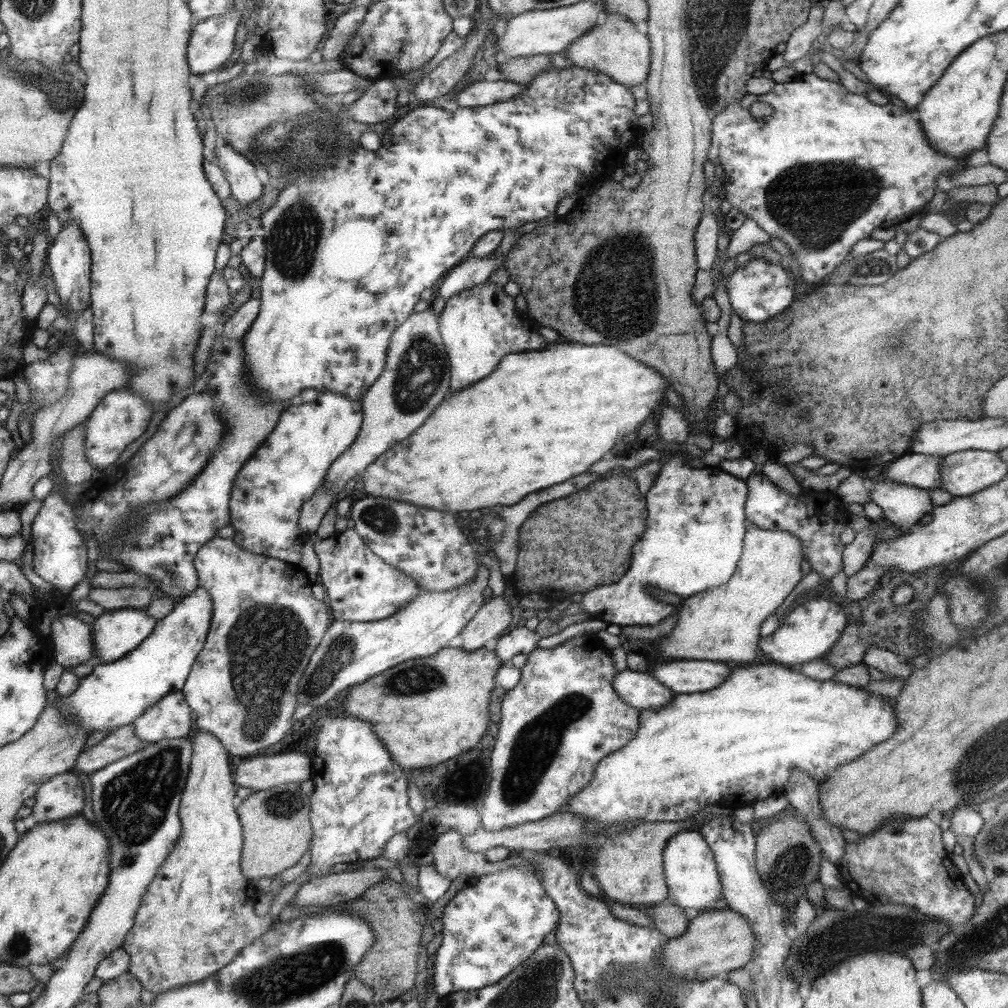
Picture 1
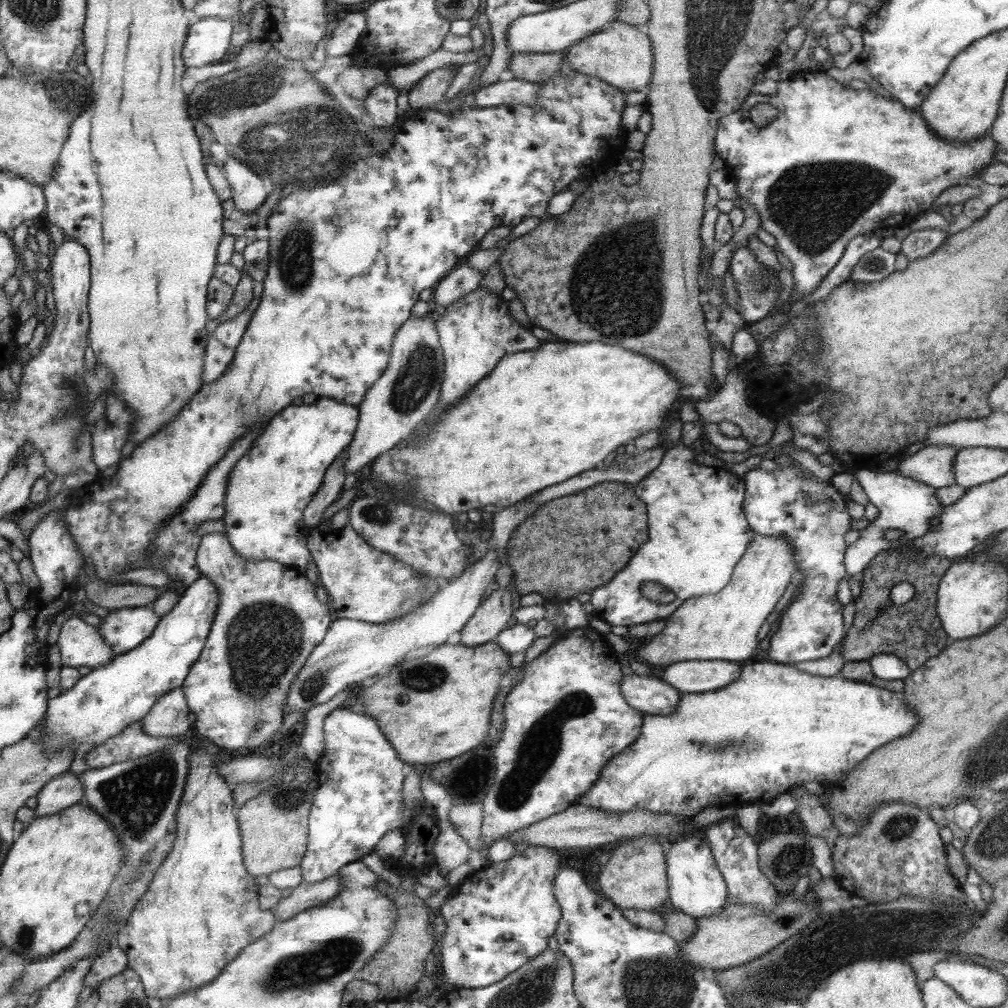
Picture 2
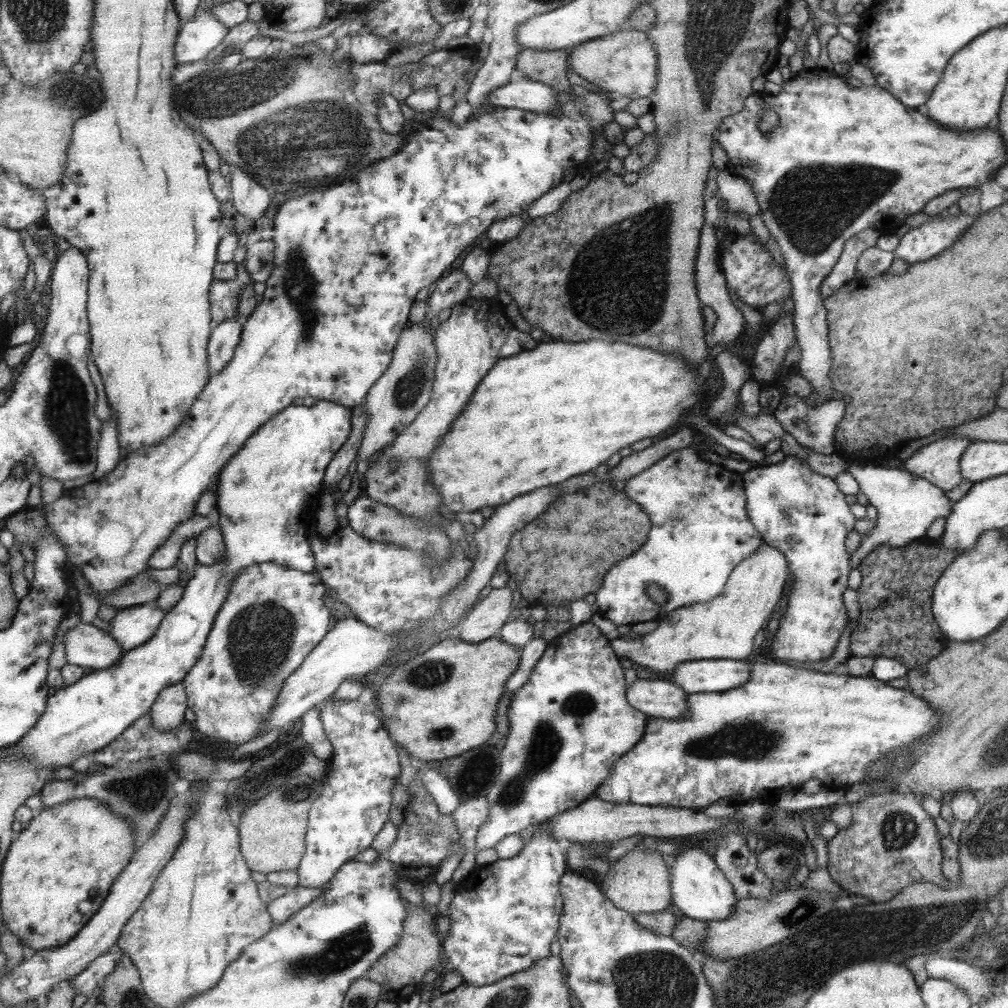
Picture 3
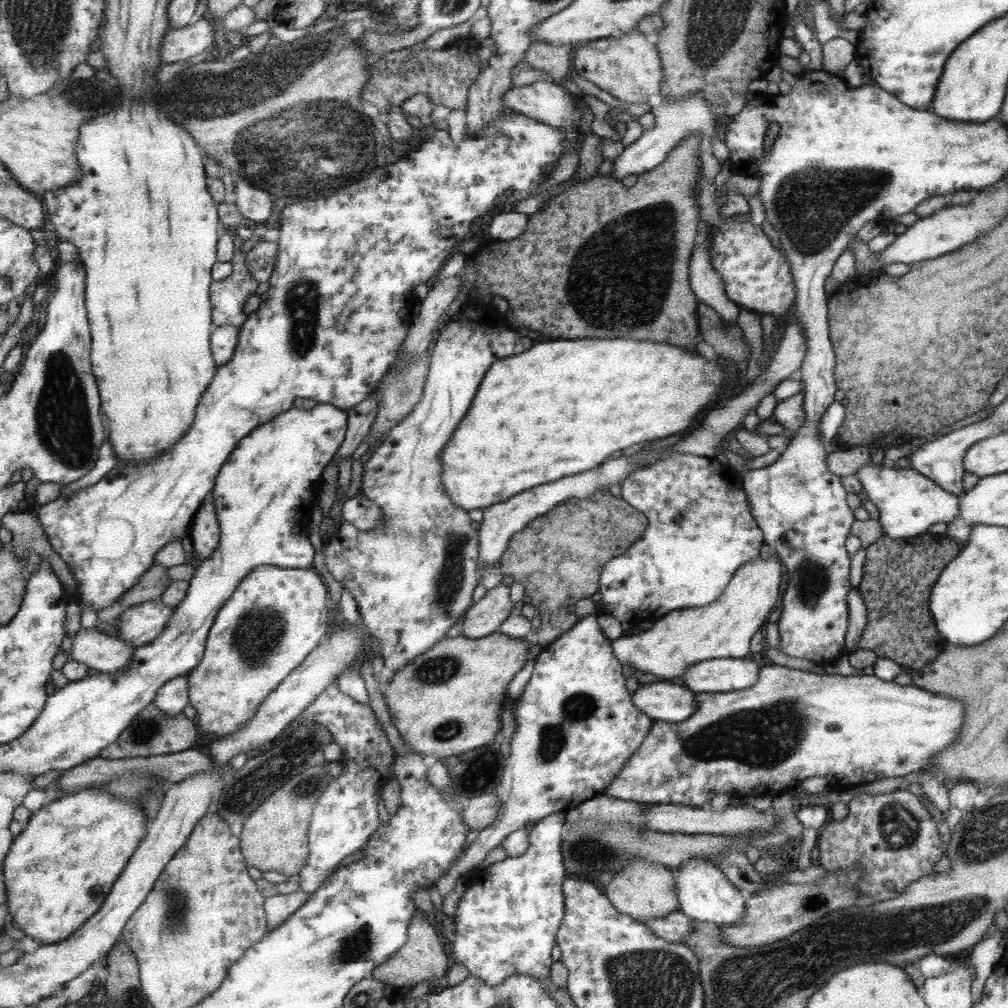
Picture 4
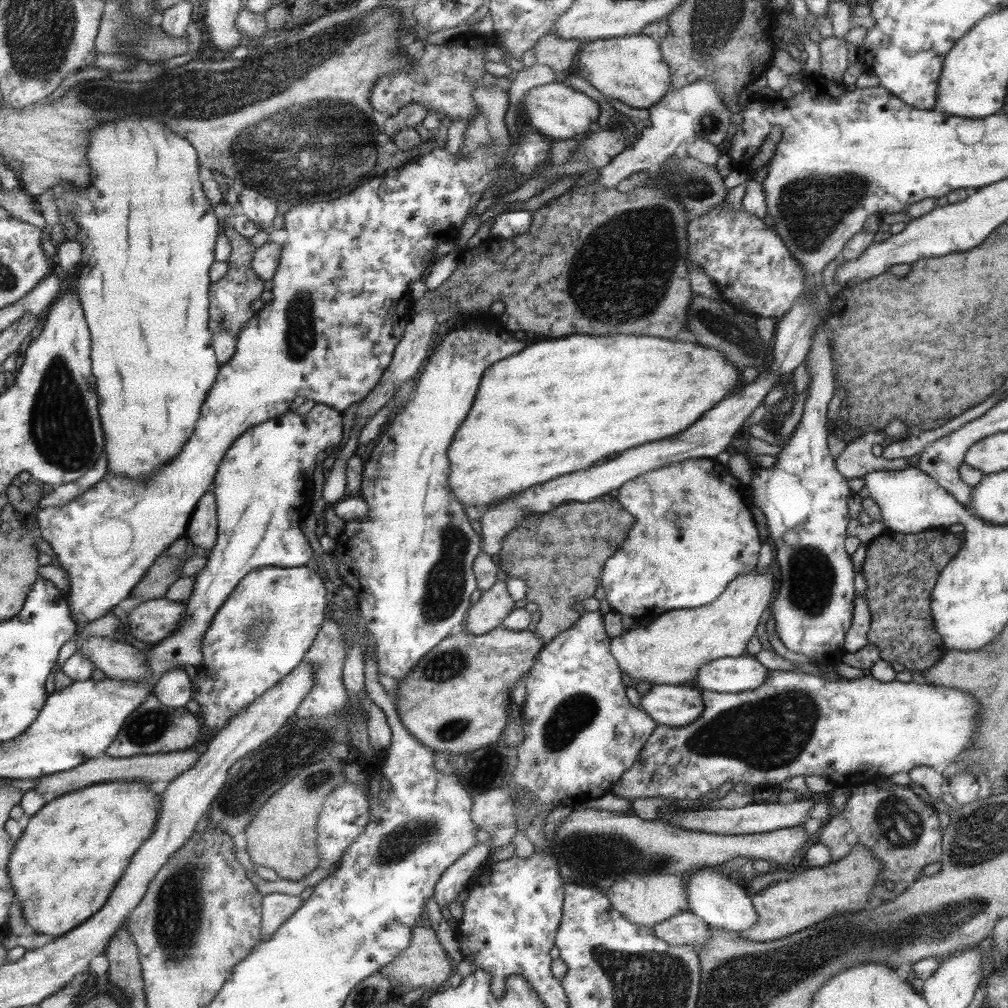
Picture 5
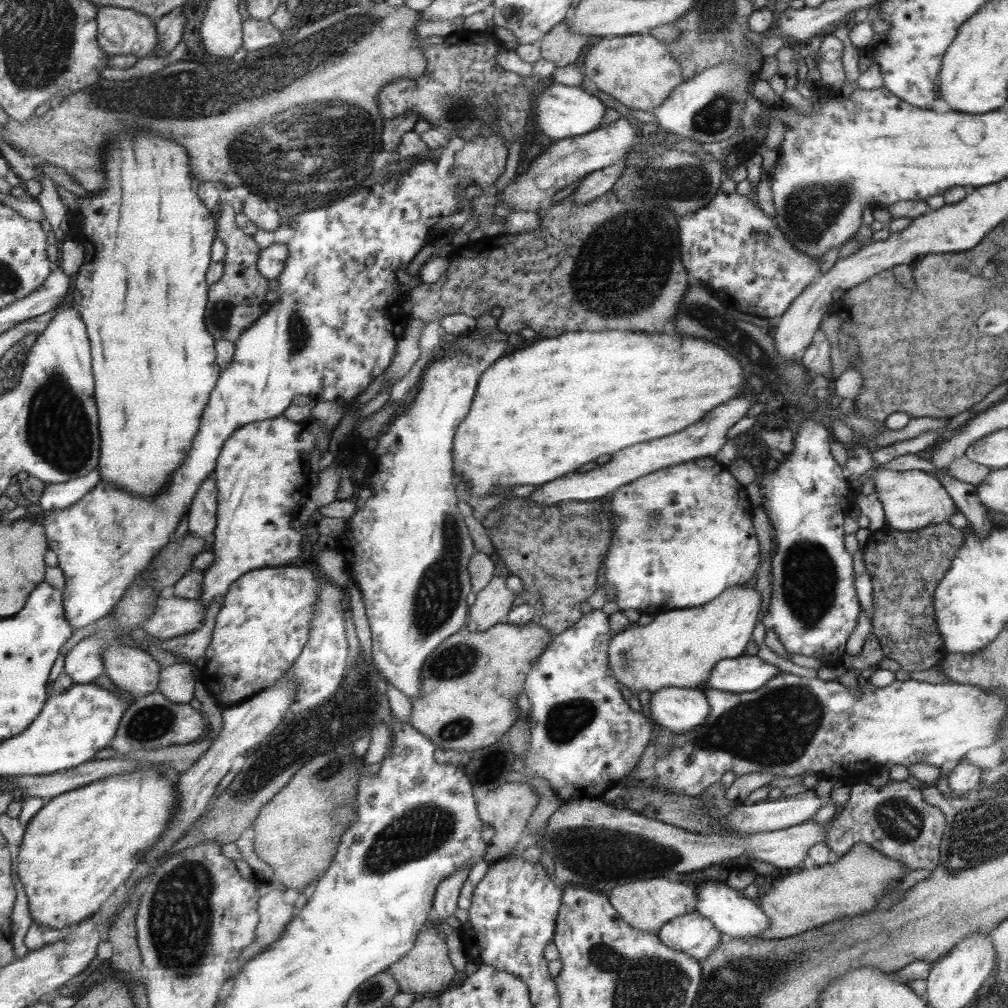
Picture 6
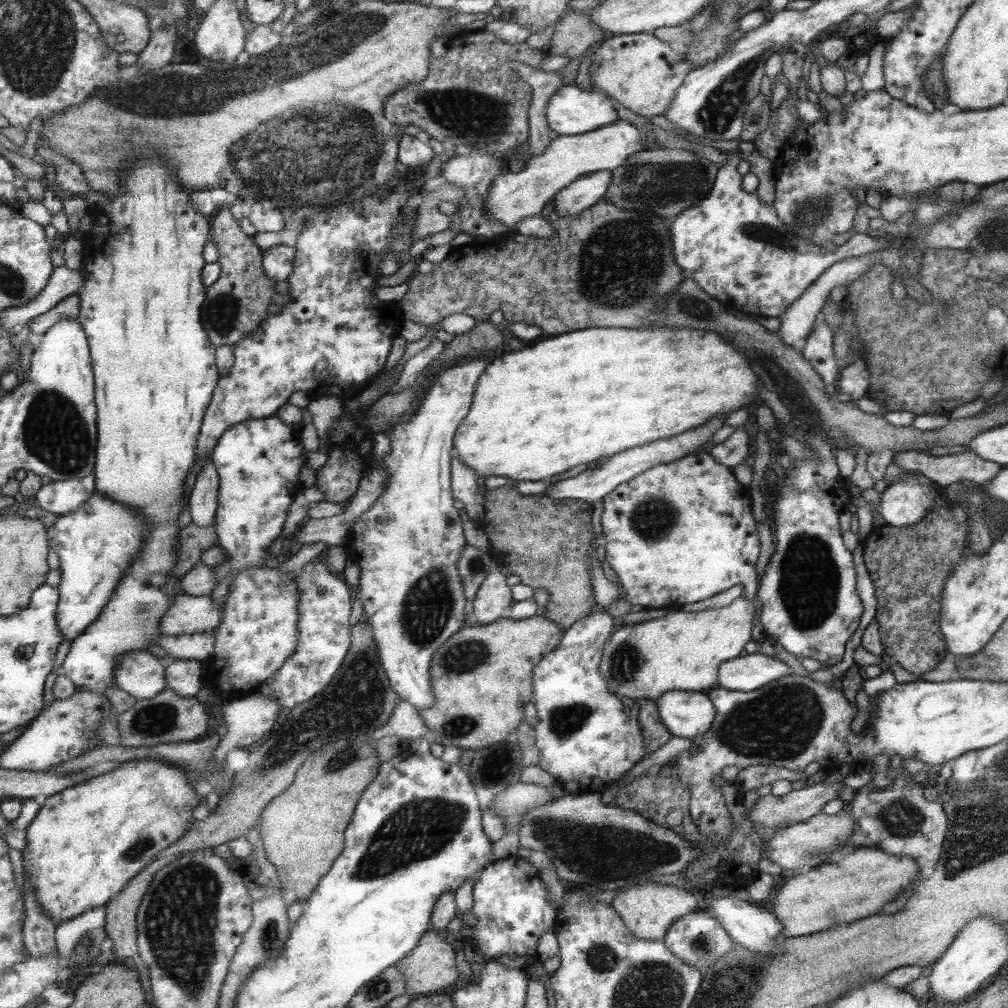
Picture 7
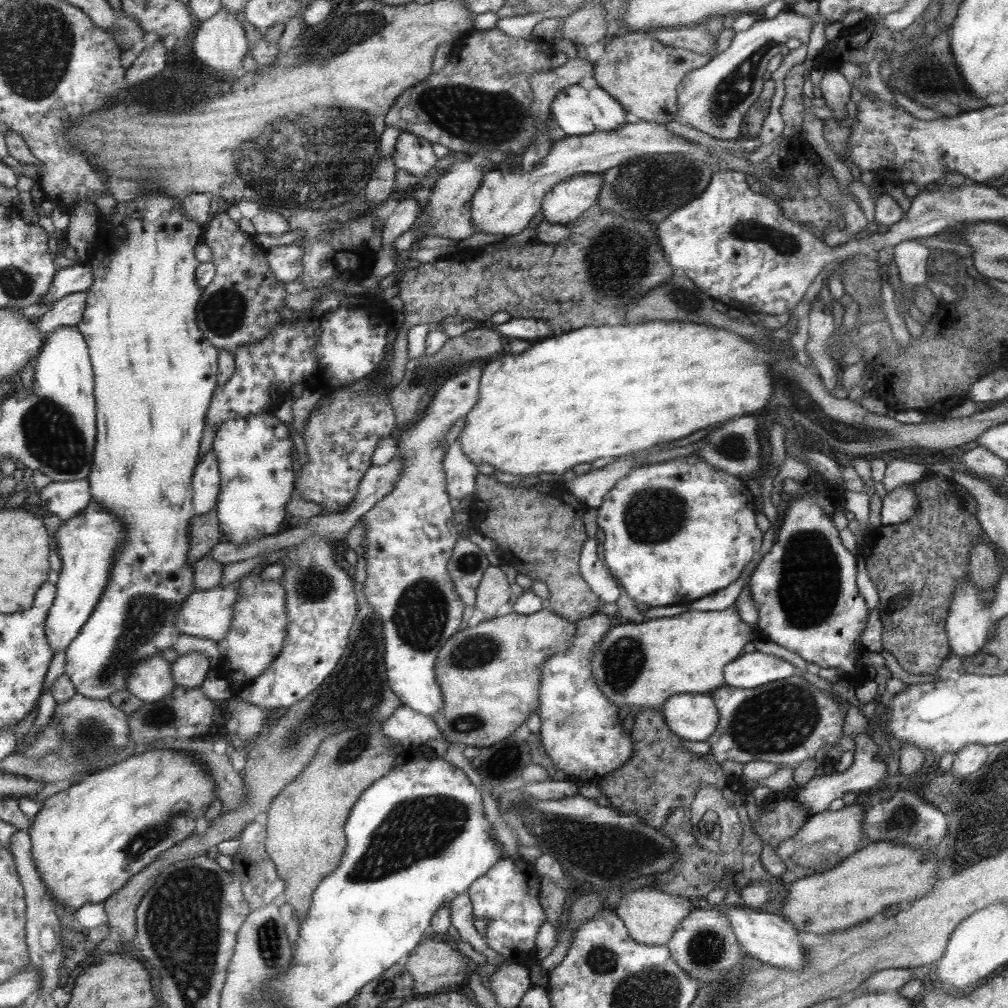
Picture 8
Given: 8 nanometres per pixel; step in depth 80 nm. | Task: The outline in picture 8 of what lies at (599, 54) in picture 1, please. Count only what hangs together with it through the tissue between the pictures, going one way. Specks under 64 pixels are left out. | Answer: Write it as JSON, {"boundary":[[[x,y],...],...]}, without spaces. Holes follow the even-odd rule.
{"boundary":[[[731,27],[719,30],[716,38],[717,48],[709,55],[695,54],[684,48],[661,46],[655,38],[646,38],[643,31],[631,31],[622,36],[606,40],[602,56],[592,63],[594,79],[599,88],[608,91],[624,110],[636,120],[664,125],[676,120],[676,86],[685,74],[704,66],[717,54],[731,45],[734,31]]]}

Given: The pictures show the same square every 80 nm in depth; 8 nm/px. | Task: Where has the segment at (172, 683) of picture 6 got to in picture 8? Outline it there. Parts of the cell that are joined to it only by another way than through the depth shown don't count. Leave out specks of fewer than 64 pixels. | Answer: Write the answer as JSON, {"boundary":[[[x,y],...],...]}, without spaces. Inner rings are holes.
{"boundary":[[[194,652],[176,659],[173,663],[173,674],[179,685],[194,689],[207,680],[209,669],[214,666],[214,662],[207,654]]]}

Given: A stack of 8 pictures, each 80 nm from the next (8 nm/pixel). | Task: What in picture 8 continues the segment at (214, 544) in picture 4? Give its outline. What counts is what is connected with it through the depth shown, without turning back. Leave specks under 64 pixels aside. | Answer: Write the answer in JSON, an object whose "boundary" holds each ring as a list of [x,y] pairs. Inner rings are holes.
{"boundary":[[[214,448],[200,459],[194,471],[193,490],[195,514],[205,516],[217,503],[222,488],[220,463],[217,460]]]}

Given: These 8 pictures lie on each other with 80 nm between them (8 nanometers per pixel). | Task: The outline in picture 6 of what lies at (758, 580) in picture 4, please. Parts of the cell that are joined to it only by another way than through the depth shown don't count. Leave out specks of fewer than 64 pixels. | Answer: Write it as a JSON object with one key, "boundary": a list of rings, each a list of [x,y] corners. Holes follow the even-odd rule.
{"boundary":[[[735,585],[705,605],[659,614],[647,625],[637,625],[637,628],[629,628],[612,635],[607,650],[609,669],[624,691],[633,695],[642,690],[653,694],[668,686],[696,689],[697,684],[705,684],[717,662],[743,655],[757,620],[757,612],[759,612],[759,594],[755,590],[737,588]]]}

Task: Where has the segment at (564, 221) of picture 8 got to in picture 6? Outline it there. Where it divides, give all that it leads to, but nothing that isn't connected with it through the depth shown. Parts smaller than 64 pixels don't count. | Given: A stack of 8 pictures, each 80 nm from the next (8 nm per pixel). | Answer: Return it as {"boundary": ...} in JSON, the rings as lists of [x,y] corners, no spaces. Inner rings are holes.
{"boundary":[[[626,156],[615,165],[589,173],[579,180],[577,187],[572,190],[572,202],[587,204],[602,194],[609,193],[616,184],[619,174],[623,172]]]}

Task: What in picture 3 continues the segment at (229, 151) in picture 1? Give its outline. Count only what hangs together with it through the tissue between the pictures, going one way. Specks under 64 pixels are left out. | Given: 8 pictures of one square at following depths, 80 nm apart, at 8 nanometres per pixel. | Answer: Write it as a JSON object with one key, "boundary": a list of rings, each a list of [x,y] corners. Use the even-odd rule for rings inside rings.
{"boundary":[[[238,166],[231,167],[232,200],[239,216],[257,220],[263,218],[271,206],[271,194],[252,176]]]}

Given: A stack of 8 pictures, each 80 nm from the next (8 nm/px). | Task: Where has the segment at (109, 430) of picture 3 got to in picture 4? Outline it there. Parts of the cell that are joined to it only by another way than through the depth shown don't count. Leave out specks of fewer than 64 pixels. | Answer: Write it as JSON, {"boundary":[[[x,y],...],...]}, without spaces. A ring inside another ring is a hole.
{"boundary":[[[109,435],[106,439],[106,443],[101,447],[100,458],[95,468],[89,472],[89,475],[81,477],[80,480],[72,484],[63,486],[61,496],[73,497],[73,494],[77,493],[77,491],[88,488],[89,486],[94,486],[101,482],[111,470],[116,469],[119,463],[117,452],[113,450]]]}

